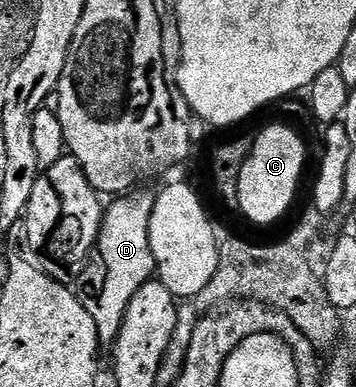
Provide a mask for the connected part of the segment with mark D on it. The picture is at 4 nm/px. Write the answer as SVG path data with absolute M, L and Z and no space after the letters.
M136 188L127 194L121 194L107 203L104 219L100 225L98 255L104 265L104 287L94 304L88 306L90 316L96 325L101 343L115 343L120 325L124 319L130 300L134 300L134 292L142 288L142 284L153 281L156 274L156 261L150 248L148 225L152 209L156 203L156 194L148 188Z

